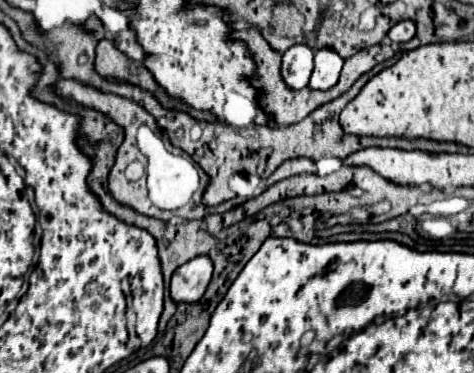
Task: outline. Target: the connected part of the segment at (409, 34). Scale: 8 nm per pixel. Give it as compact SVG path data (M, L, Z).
M401 20L399 24L395 24L391 30L389 30L389 40L399 44L399 42L407 42L415 36L415 22L413 20Z

